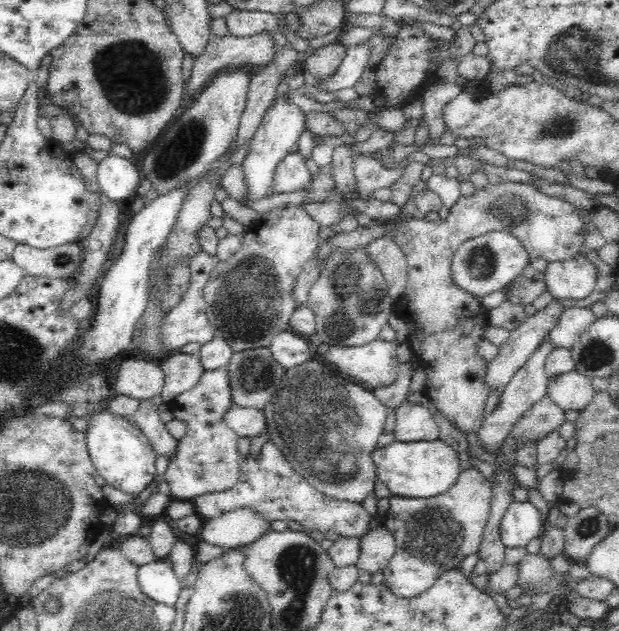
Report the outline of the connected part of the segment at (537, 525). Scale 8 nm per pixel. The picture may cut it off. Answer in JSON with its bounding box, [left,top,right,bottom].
[501,501,543,548]

